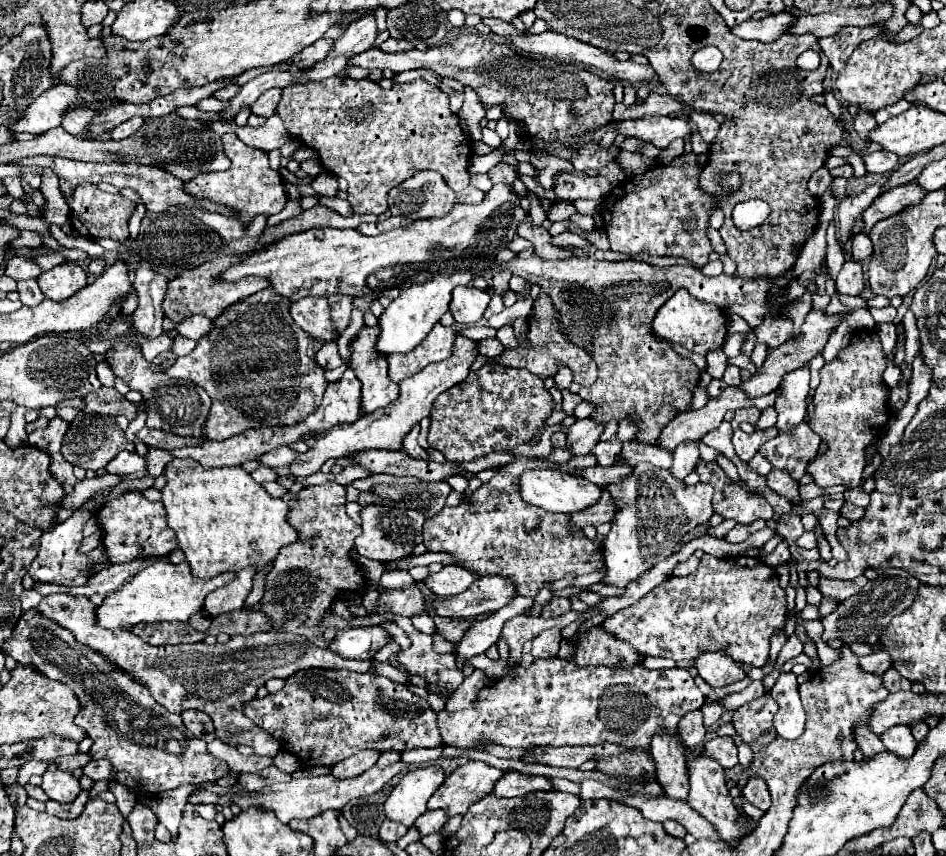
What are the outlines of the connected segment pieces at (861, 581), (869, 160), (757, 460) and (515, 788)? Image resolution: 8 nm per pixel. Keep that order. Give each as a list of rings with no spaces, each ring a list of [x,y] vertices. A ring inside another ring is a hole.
[[[861,575],[853,581],[831,581],[831,579],[821,579],[821,585],[819,585],[819,591],[825,595],[825,597],[831,597],[831,599],[837,599],[837,601],[845,601],[847,597],[855,595],[861,591],[861,587],[867,583],[867,577]]]
[[[875,151],[863,157],[869,173],[891,173],[899,165],[899,157],[887,151]]]
[[[759,453],[749,461],[749,467],[751,467],[753,471],[757,471],[759,475],[767,475],[767,473],[771,471],[771,467],[769,467],[767,459],[763,459],[763,455],[759,455]]]
[[[507,771],[499,781],[493,791],[497,797],[519,797],[531,791],[551,791],[553,783],[547,777],[541,775],[523,775],[517,771]]]

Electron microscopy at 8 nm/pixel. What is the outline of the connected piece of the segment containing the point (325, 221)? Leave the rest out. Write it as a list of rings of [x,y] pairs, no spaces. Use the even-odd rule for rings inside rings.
[[[313,207],[313,209],[307,209],[303,211],[301,215],[289,219],[289,221],[283,221],[275,227],[269,227],[265,229],[265,243],[273,243],[273,239],[281,239],[281,235],[291,235],[291,233],[297,233],[297,231],[307,231],[311,227],[337,227],[337,229],[357,229],[361,223],[365,221],[375,221],[377,217],[375,215],[353,215],[349,219],[337,215],[333,209],[327,209],[327,207]]]

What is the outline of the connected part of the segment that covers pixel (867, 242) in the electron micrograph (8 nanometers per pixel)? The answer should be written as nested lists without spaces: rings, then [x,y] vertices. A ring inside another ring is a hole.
[[[867,233],[853,235],[851,241],[853,241],[853,253],[851,253],[851,259],[855,259],[855,261],[865,261],[867,257],[873,255],[873,243],[871,243],[871,239],[867,237]]]

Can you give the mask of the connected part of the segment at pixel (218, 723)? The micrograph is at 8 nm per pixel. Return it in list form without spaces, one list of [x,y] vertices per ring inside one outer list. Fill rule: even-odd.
[[[67,593],[47,595],[37,609],[41,611],[41,615],[69,629],[79,643],[91,647],[93,651],[99,651],[123,671],[137,677],[149,689],[153,699],[167,711],[179,715],[187,709],[203,711],[211,717],[217,739],[231,747],[247,745],[263,757],[275,757],[281,751],[281,745],[273,735],[269,735],[265,729],[257,727],[251,719],[243,715],[243,705],[257,695],[259,687],[263,687],[273,677],[287,679],[301,669],[349,669],[355,673],[371,673],[373,663],[373,659],[345,659],[331,649],[321,649],[313,645],[303,635],[275,631],[237,635],[223,645],[207,645],[201,641],[193,645],[153,647],[129,631],[93,627],[95,605],[87,597],[71,597]]]

